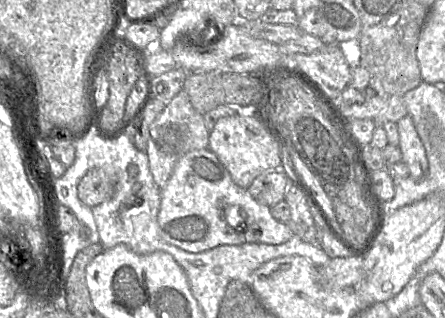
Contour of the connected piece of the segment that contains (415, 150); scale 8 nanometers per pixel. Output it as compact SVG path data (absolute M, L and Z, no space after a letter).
M408 114L397 122L399 148L402 162L409 169L410 177L421 180L428 174L429 164L424 145L417 133L412 117Z

